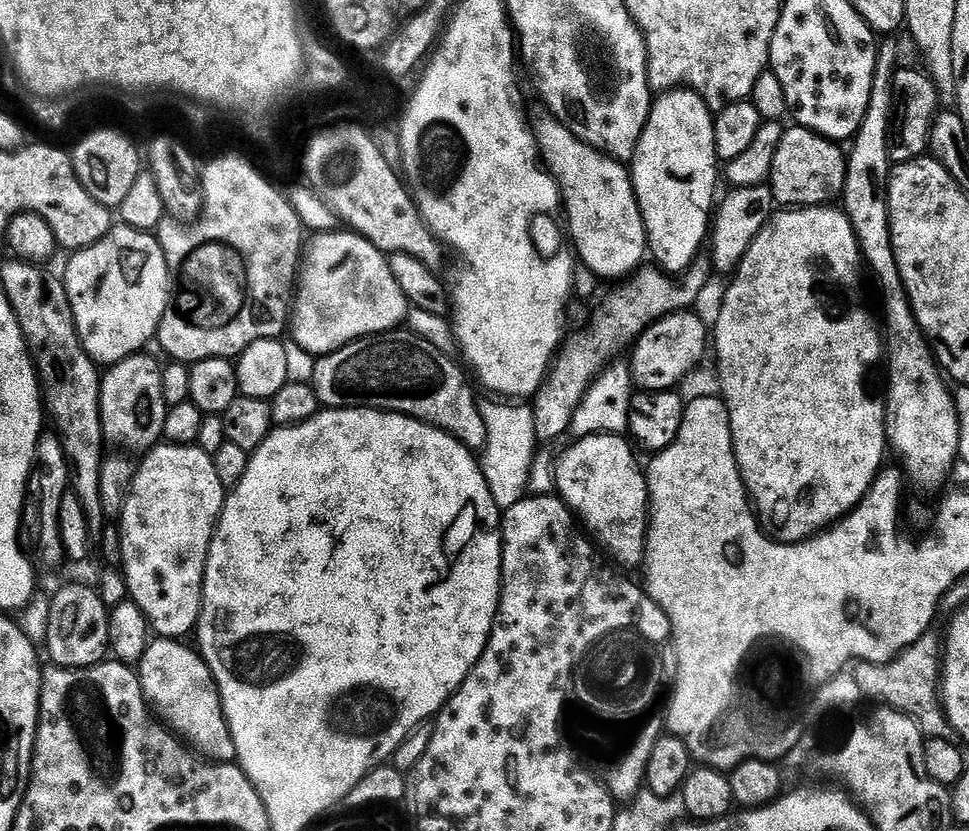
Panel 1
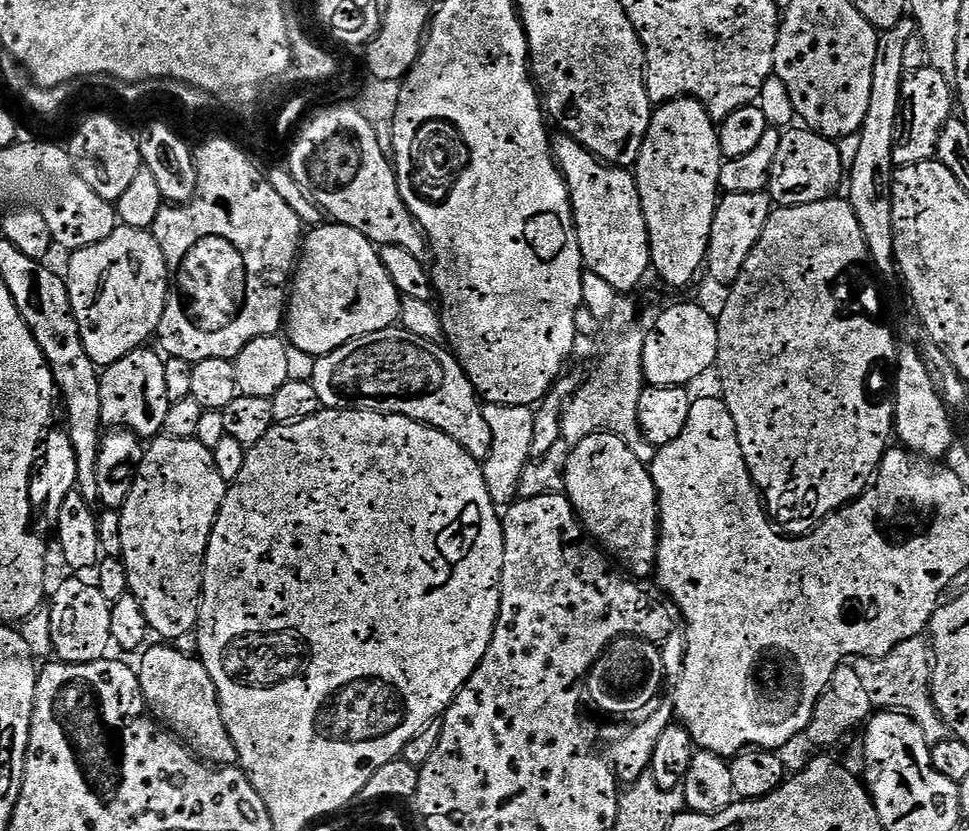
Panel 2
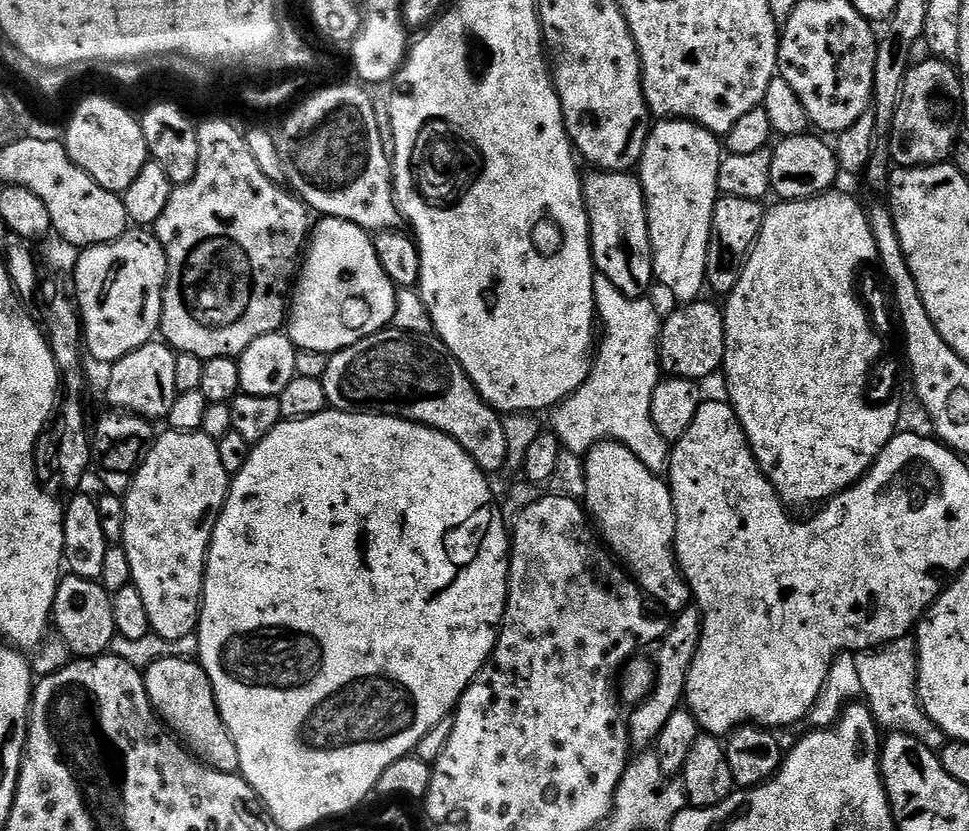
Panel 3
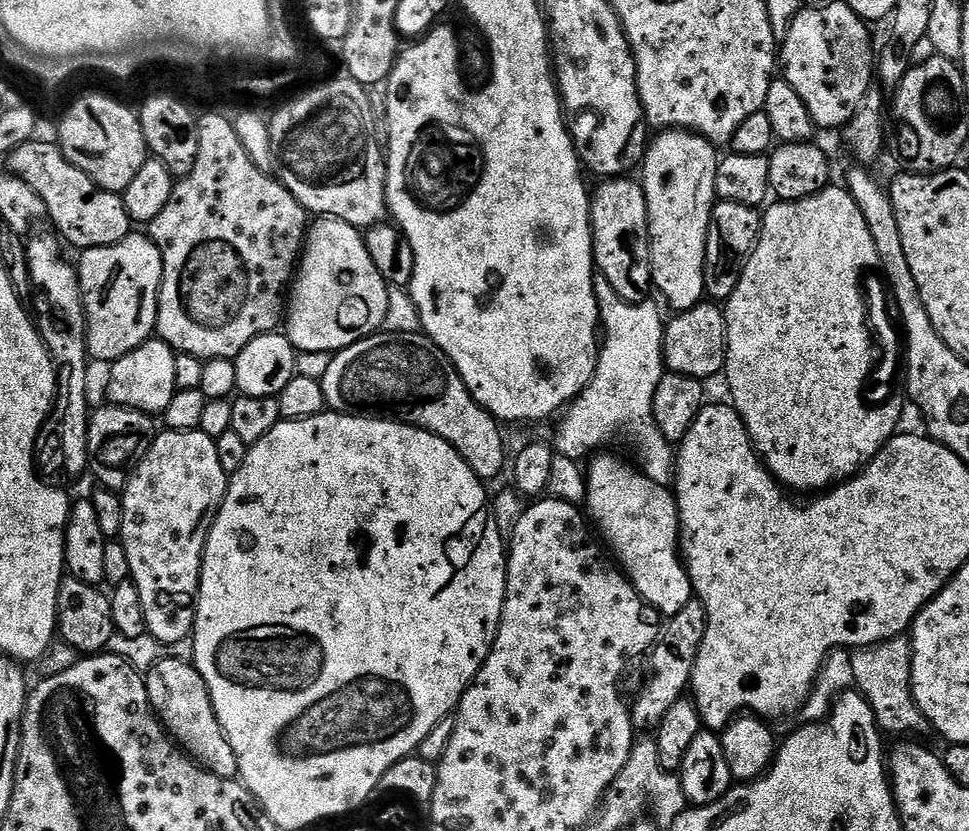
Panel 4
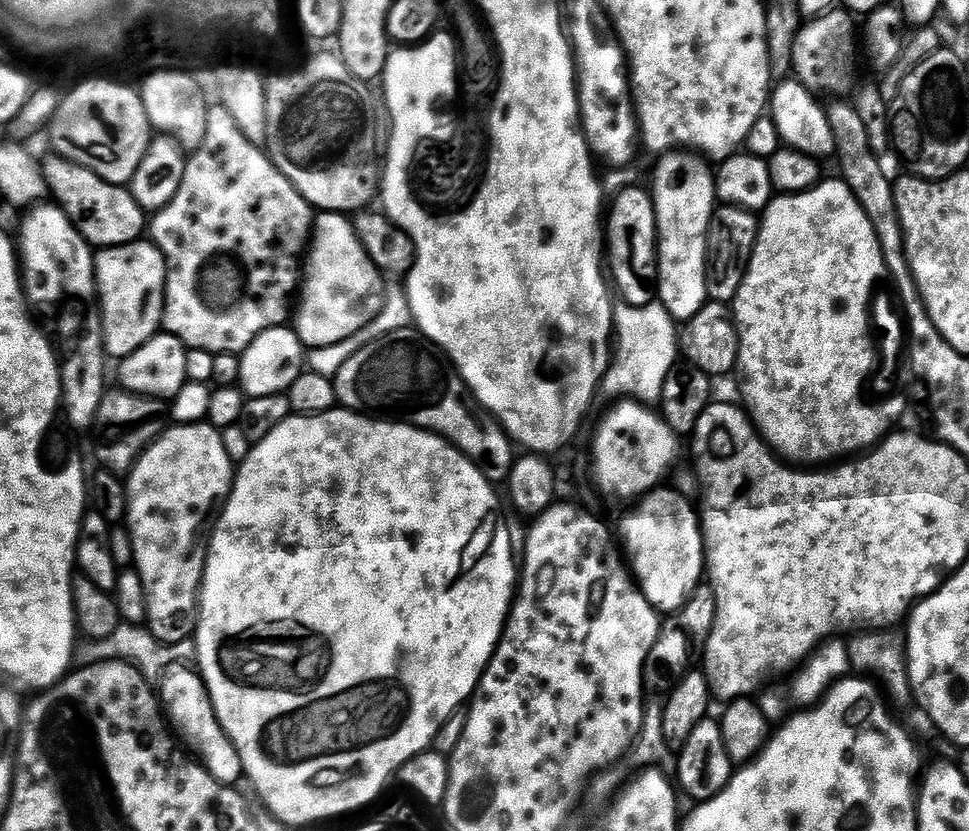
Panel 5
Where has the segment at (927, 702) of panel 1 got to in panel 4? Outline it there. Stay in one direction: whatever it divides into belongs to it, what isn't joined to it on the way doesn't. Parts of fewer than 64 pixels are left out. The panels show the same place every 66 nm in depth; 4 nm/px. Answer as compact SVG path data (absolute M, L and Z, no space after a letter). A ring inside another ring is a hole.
M907 635L895 636L865 648L855 649L852 652L852 661L854 662L855 691L868 699L868 705L874 710L881 733L893 732L894 735L900 736L903 732L929 731L929 722L917 706L912 693L912 641Z

